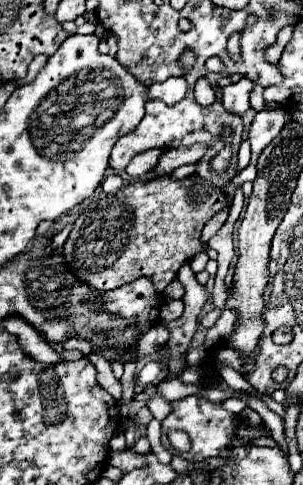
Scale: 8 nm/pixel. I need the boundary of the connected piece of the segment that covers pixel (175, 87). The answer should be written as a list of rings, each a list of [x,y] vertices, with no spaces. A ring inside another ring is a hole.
[[[170,77],[164,83],[158,83],[158,99],[166,105],[176,105],[186,95],[186,79],[182,77]]]

